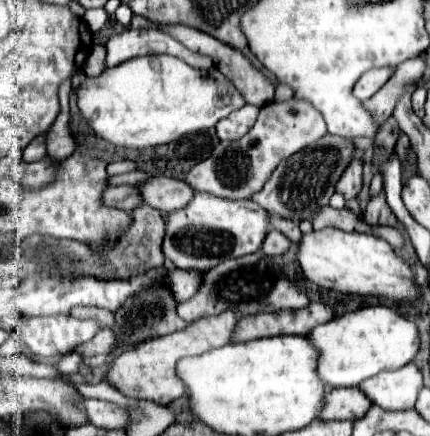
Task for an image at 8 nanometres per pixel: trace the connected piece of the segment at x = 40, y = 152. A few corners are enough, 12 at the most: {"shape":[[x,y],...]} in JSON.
{"shape":[[46,133],[36,137],[23,151],[31,163],[47,156]]}

